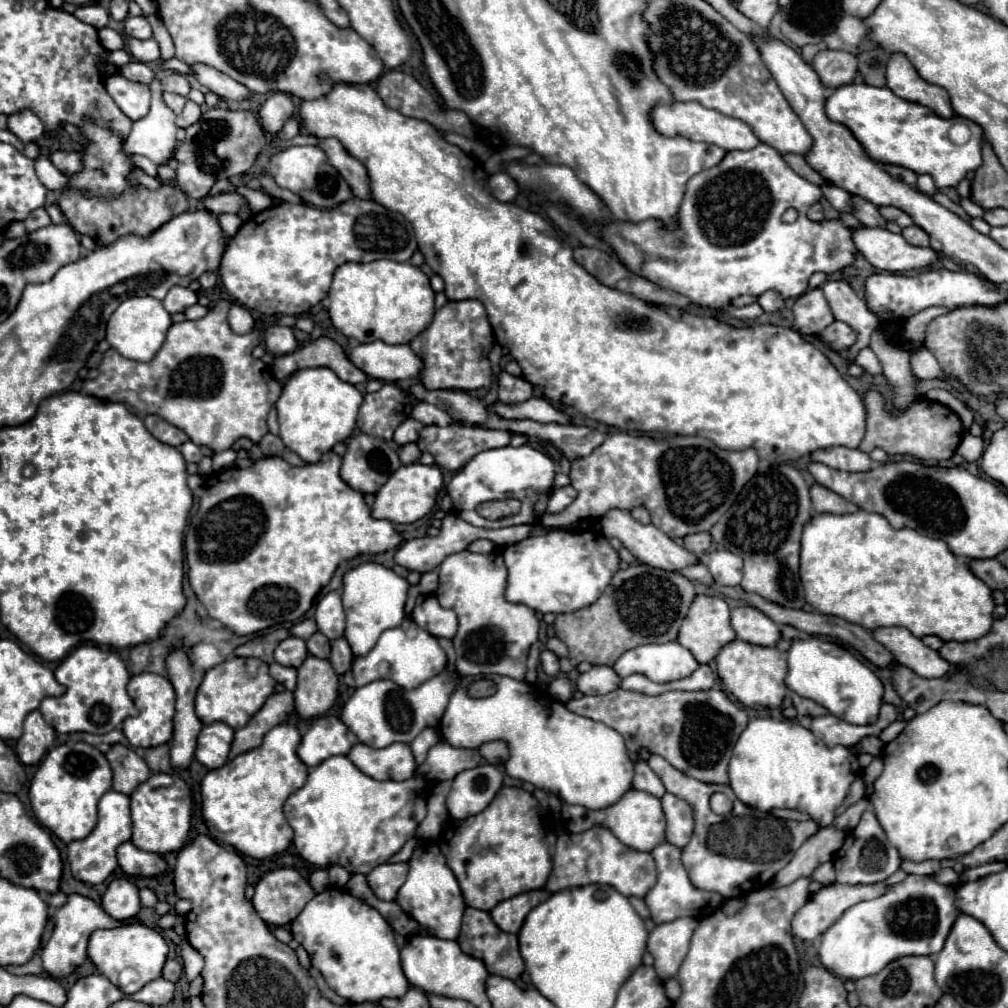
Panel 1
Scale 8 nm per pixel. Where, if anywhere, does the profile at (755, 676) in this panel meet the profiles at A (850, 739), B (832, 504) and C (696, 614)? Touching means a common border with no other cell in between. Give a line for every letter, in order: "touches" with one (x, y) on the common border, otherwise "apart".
A: apart
B: apart
C: touches (722, 647)

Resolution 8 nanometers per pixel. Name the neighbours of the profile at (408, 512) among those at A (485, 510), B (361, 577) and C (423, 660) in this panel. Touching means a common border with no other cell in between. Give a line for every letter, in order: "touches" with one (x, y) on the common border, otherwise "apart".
A: apart
B: apart
C: apart

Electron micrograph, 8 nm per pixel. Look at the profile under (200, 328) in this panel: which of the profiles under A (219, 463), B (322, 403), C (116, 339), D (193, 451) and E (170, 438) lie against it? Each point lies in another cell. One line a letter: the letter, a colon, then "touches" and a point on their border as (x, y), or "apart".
A: touches (222, 450)
B: touches (279, 395)
C: touches (137, 359)
D: touches (194, 442)
E: touches (169, 423)

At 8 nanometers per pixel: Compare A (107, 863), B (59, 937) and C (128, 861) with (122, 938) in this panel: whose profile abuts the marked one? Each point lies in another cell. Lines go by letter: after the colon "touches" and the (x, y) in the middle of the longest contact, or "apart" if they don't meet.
A: apart
B: touches (94, 931)
C: apart

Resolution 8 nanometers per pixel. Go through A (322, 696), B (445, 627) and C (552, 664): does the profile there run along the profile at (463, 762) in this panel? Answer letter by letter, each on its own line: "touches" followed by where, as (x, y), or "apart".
A: apart
B: apart
C: apart

